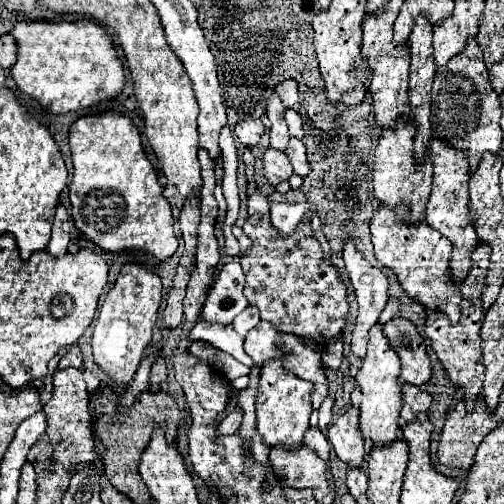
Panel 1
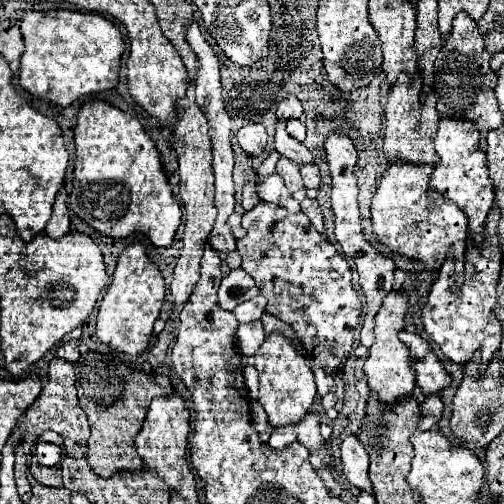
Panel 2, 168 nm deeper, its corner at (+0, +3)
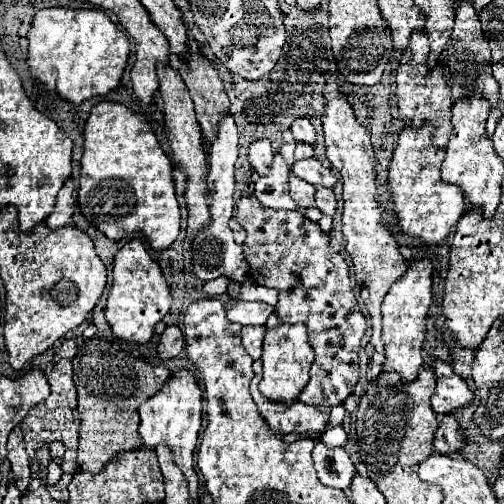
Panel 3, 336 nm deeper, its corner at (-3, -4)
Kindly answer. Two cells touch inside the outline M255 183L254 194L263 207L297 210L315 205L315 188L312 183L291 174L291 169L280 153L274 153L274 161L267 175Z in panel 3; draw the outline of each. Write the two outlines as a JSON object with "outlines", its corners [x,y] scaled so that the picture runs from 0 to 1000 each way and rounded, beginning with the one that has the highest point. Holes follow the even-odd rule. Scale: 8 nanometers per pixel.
{"outlines":[[[[544,304],[544,319],[530,347],[516,349],[506,363],[504,385],[522,411],[536,415],[589,417],[575,391],[571,351],[577,335],[556,304]]],[[[575,345],[571,351],[575,391],[595,413],[619,413],[625,407],[625,373],[619,363]]]]}

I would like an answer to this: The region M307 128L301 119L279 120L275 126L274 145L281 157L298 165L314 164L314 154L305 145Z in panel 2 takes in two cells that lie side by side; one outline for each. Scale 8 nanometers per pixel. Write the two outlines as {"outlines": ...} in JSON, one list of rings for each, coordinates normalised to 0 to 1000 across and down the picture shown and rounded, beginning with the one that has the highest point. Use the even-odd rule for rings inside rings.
{"outlines":[[[[597,236],[569,238],[567,254],[571,266],[577,266],[583,278],[591,278],[591,282],[605,284],[605,276],[609,270],[609,254],[603,248],[601,240],[597,240]]],[[[554,238],[546,250],[544,288],[558,312],[579,317],[579,323],[591,327],[623,325],[623,306],[607,294],[605,284],[583,278],[577,266],[571,266],[567,254],[569,240]]]]}

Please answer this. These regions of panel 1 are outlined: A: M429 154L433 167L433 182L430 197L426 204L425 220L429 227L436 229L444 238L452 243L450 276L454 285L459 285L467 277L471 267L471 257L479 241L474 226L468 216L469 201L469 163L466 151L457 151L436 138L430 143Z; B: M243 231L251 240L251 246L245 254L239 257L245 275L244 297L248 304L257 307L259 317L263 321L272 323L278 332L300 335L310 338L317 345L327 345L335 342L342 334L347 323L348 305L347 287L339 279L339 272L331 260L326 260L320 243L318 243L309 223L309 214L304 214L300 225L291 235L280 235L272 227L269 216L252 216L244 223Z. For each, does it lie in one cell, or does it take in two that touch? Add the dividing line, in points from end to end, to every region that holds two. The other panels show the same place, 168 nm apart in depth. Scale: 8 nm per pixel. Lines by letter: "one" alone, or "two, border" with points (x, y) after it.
A: one
B: one

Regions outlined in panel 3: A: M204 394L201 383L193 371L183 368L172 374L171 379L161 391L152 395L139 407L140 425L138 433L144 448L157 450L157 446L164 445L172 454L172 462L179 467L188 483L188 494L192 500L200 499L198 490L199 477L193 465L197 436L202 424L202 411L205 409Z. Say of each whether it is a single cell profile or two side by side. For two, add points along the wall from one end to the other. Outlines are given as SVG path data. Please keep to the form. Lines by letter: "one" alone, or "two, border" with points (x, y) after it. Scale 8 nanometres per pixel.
A: one

